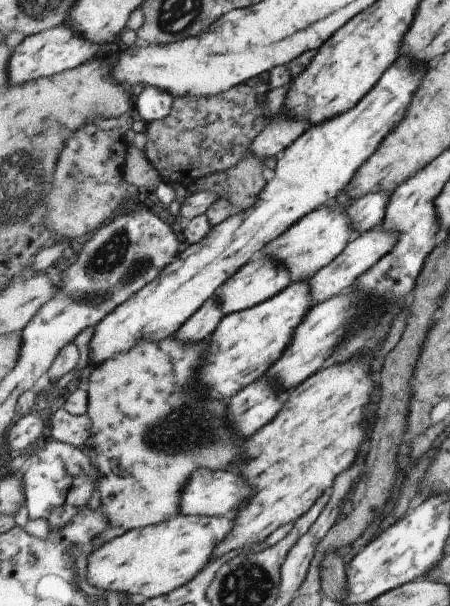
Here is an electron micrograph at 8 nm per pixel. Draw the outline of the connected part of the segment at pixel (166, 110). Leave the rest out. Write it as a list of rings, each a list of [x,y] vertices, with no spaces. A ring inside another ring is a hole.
[[[145,87],[135,96],[135,106],[145,123],[167,118],[172,113],[175,97],[159,87]]]

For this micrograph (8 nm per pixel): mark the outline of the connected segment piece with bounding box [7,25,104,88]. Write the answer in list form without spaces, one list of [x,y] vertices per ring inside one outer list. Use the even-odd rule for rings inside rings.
[[[67,25],[29,35],[13,48],[8,66],[10,84],[7,88],[25,85],[39,77],[52,77],[60,72],[77,68],[83,62],[87,63],[89,58],[93,58],[103,46],[94,45]]]

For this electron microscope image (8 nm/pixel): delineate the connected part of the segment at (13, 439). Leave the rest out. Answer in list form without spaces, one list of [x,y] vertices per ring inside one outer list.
[[[37,413],[23,415],[6,434],[7,450],[24,450],[31,446],[35,440],[48,437],[49,420],[41,420]]]

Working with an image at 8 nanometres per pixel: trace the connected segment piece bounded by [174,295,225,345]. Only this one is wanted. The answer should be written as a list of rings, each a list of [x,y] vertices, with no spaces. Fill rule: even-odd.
[[[218,296],[209,299],[176,333],[174,337],[183,344],[196,345],[202,341],[209,340],[210,336],[217,330],[219,323],[225,316]]]

